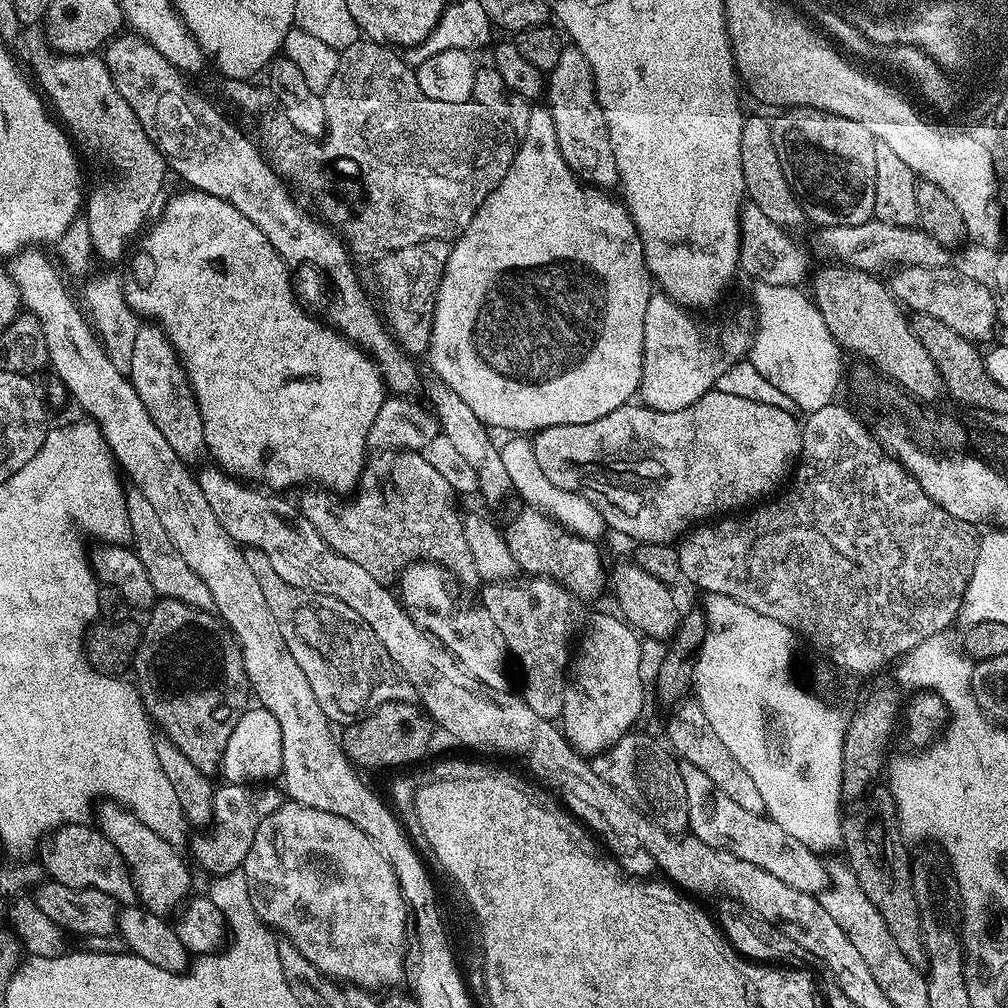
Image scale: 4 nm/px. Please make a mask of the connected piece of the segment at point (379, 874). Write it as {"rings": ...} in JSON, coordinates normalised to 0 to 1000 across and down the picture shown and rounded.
{"rings":[[[283,796],[268,808],[268,812],[260,812],[240,864],[244,867],[244,883],[248,883],[252,907],[281,932],[296,938],[301,948],[312,954],[321,968],[366,982],[374,982],[380,976],[393,978],[397,971],[402,971],[401,916],[404,913],[406,916],[407,901],[401,895],[387,855],[351,815],[323,804]]]}

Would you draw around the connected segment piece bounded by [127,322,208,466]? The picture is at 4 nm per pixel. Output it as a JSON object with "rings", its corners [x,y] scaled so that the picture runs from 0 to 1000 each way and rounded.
{"rings":[[[143,319],[138,322],[133,342],[133,355],[130,356],[129,367],[126,371],[133,387],[137,387],[137,395],[141,395],[141,403],[145,403],[145,411],[161,427],[165,438],[173,442],[173,450],[181,454],[188,462],[199,459],[198,455],[206,452],[204,435],[200,427],[200,411],[196,407],[194,392],[179,352],[167,338],[167,332],[154,319]]]}

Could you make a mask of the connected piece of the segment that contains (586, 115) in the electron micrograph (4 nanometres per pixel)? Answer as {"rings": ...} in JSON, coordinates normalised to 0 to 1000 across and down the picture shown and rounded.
{"rings":[[[561,46],[554,58],[554,65],[542,75],[542,106],[548,110],[550,129],[554,133],[554,149],[558,149],[558,157],[562,165],[580,183],[596,188],[610,188],[615,182],[613,161],[609,161],[609,145],[605,145],[605,133],[601,125],[601,113],[591,99],[591,86],[587,80],[585,62],[569,46]]]}

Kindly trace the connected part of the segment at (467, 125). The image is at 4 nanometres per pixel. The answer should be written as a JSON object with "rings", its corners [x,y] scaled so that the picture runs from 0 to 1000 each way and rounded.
{"rings":[[[364,38],[353,40],[351,46],[339,49],[339,59],[331,70],[330,80],[320,91],[325,122],[319,136],[321,144],[311,141],[292,129],[292,125],[288,125],[288,117],[284,117],[282,107],[269,87],[257,87],[254,81],[245,79],[231,79],[225,85],[230,94],[231,105],[250,118],[250,123],[258,134],[257,146],[279,176],[287,180],[299,179],[306,185],[313,185],[319,177],[319,169],[315,167],[315,163],[325,163],[335,155],[347,157],[347,161],[367,161],[367,173],[383,173],[383,188],[381,181],[371,179],[375,175],[367,175],[367,188],[373,188],[373,196],[369,198],[367,208],[367,226],[342,228],[339,231],[344,245],[354,255],[376,256],[383,250],[394,250],[403,244],[411,244],[424,238],[451,239],[453,234],[460,231],[462,224],[466,224],[470,212],[480,203],[494,181],[502,177],[502,169],[506,169],[512,156],[513,140],[508,140],[508,135],[496,116],[499,114],[493,108],[478,105],[470,98],[435,101],[431,97],[423,97],[423,93],[419,93],[415,85],[413,67],[396,51]]]}

